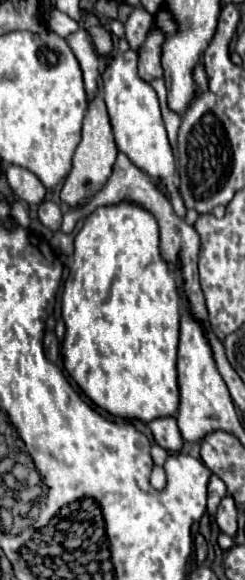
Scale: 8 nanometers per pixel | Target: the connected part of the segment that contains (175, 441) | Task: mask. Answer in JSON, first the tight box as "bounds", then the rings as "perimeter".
{"bounds":[149,417,183,451],"perimeter":[[[157,417],[149,423],[151,431],[153,431],[153,439],[167,451],[179,451],[183,445],[181,433],[177,429],[177,421],[175,417]]]}

